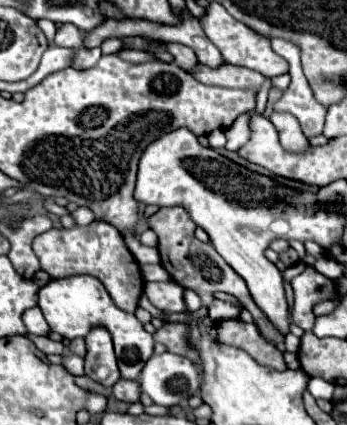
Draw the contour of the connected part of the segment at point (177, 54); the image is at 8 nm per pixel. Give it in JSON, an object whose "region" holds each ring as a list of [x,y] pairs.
{"region":[[[166,43],[166,45],[160,45],[160,47],[162,47],[164,51],[168,51],[168,53],[172,53],[172,55],[174,55],[174,63],[176,63],[178,67],[182,67],[184,71],[190,71],[190,69],[198,63],[194,51],[192,51],[190,47],[186,47],[186,45]]]}

